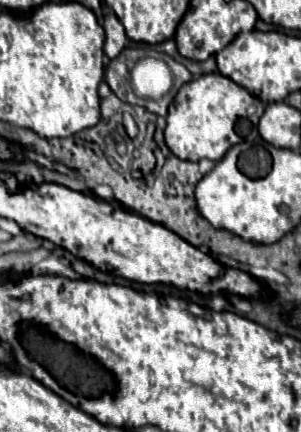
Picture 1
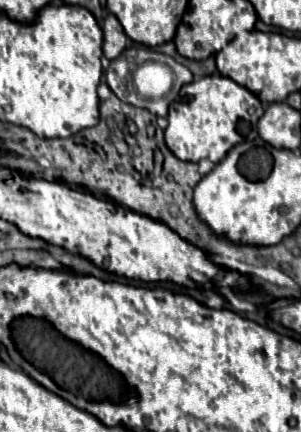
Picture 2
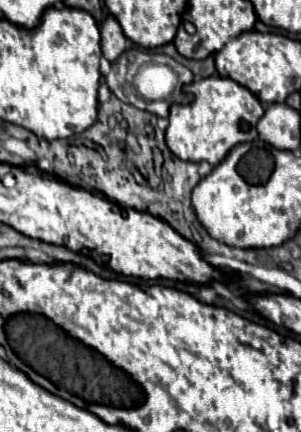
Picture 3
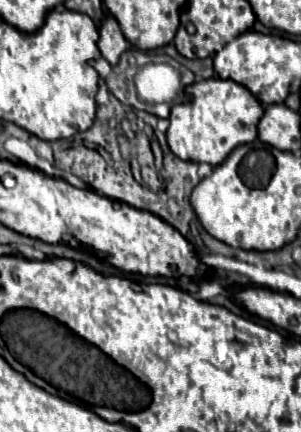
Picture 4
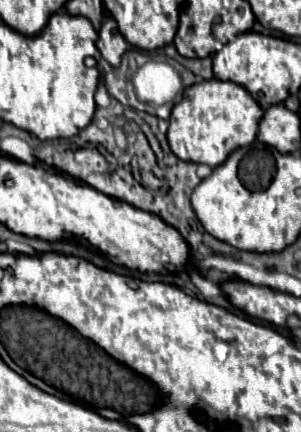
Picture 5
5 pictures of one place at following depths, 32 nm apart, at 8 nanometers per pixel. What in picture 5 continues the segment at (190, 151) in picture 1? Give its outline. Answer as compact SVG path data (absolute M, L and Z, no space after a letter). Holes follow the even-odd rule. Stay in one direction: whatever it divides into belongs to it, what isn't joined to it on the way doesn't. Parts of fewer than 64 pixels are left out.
M216 78L186 88L184 98L180 102L184 104L184 108L178 112L178 116L172 110L170 116L168 144L180 160L208 164L212 168L220 166L236 148L254 142L258 122L264 114L264 110L242 86L234 82L222 82Z

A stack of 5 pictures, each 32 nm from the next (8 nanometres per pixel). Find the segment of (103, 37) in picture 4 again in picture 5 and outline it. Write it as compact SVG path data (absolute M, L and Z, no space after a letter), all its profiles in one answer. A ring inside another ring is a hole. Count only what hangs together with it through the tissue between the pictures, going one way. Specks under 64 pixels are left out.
M106 20L98 32L98 42L96 42L102 58L112 66L118 68L122 54L128 50L128 42L124 40L124 36L118 30L116 20Z

